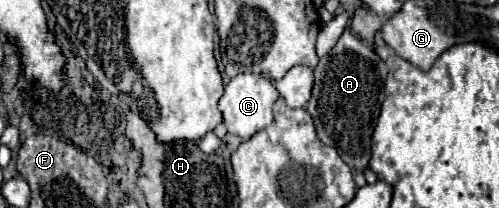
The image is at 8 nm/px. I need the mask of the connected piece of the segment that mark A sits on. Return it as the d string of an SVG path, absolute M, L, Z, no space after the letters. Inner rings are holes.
M349 28L343 30L329 56L323 56L315 66L315 86L307 110L315 120L319 138L343 152L339 154L343 162L349 168L355 168L351 172L359 188L367 184L363 178L363 170L369 166L371 160L371 136L381 112L379 100L385 76L387 64Z

